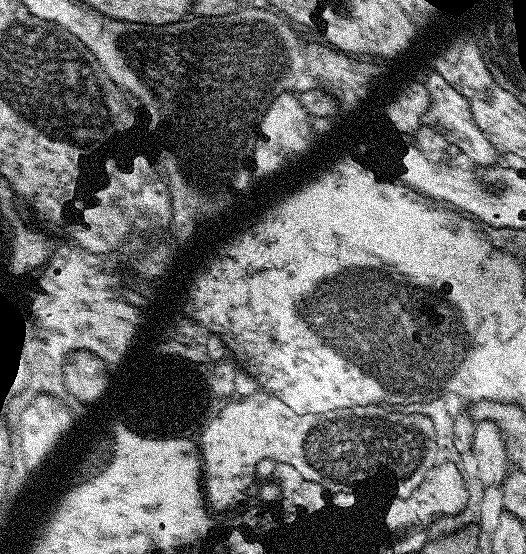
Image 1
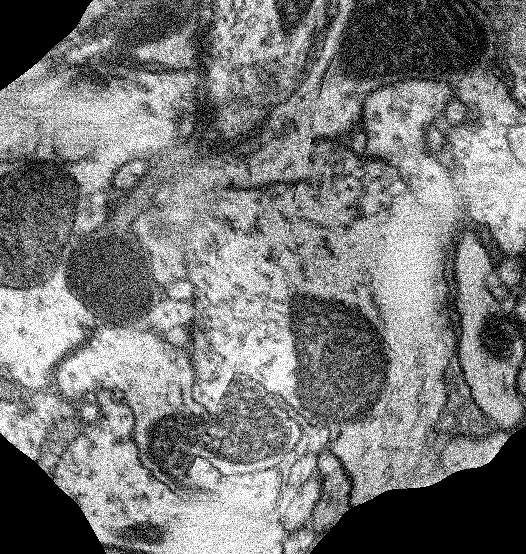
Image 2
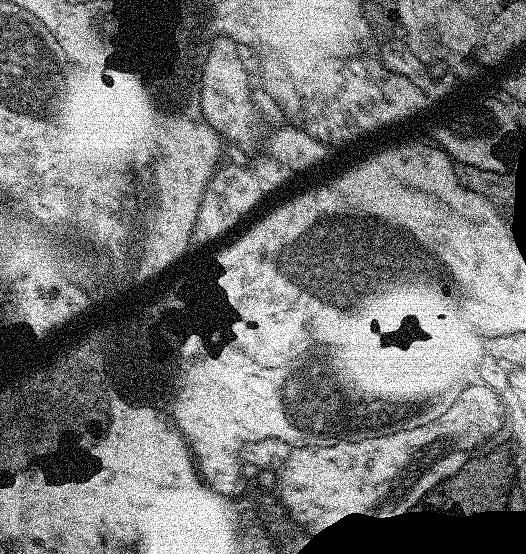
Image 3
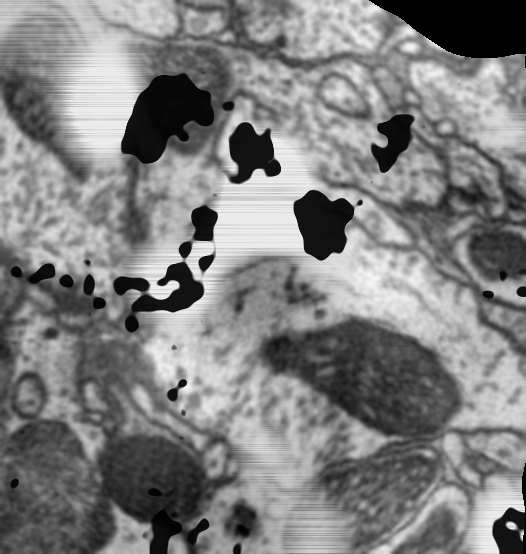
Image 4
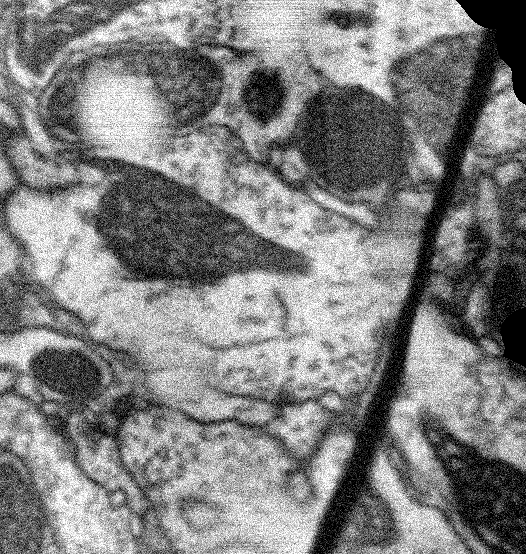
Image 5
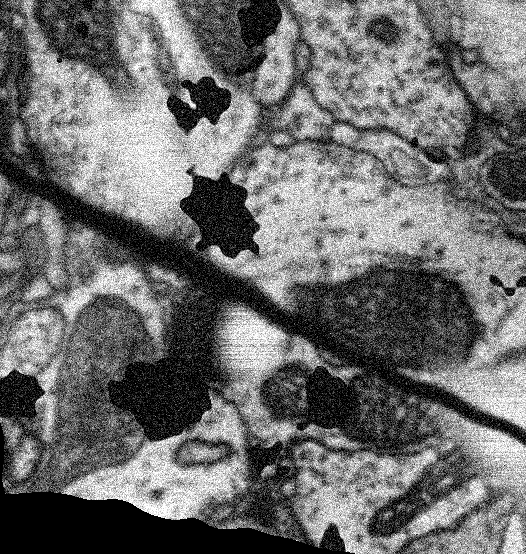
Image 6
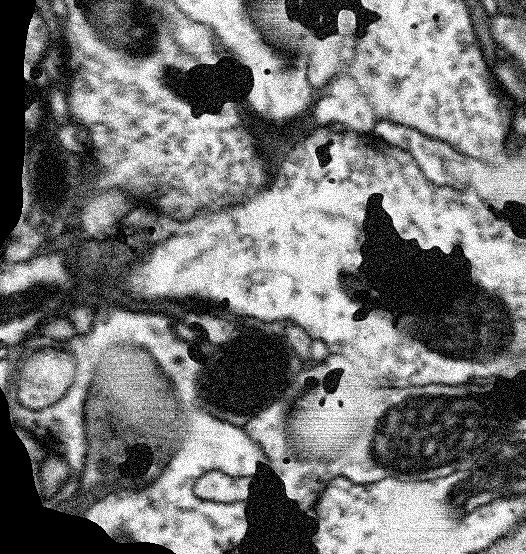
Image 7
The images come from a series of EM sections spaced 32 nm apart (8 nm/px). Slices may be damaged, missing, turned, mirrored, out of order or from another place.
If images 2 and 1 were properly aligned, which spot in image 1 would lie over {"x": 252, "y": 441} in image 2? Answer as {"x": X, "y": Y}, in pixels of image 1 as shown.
{"x": 399, "y": 452}

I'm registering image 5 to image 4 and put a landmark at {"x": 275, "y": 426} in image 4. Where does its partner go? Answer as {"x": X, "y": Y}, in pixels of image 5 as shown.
{"x": 233, "y": 178}

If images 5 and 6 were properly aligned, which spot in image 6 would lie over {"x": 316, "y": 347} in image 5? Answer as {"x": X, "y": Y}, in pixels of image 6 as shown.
{"x": 292, "y": 198}

